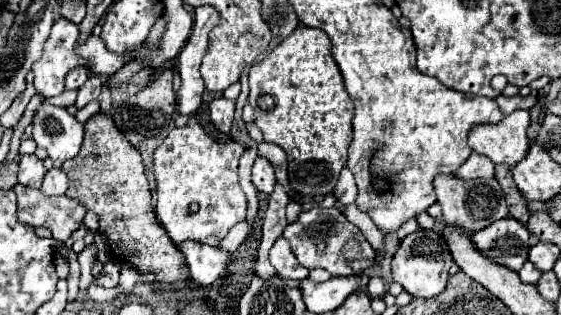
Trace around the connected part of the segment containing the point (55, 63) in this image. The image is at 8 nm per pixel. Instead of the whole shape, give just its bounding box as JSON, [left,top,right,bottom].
[33,19,83,97]

